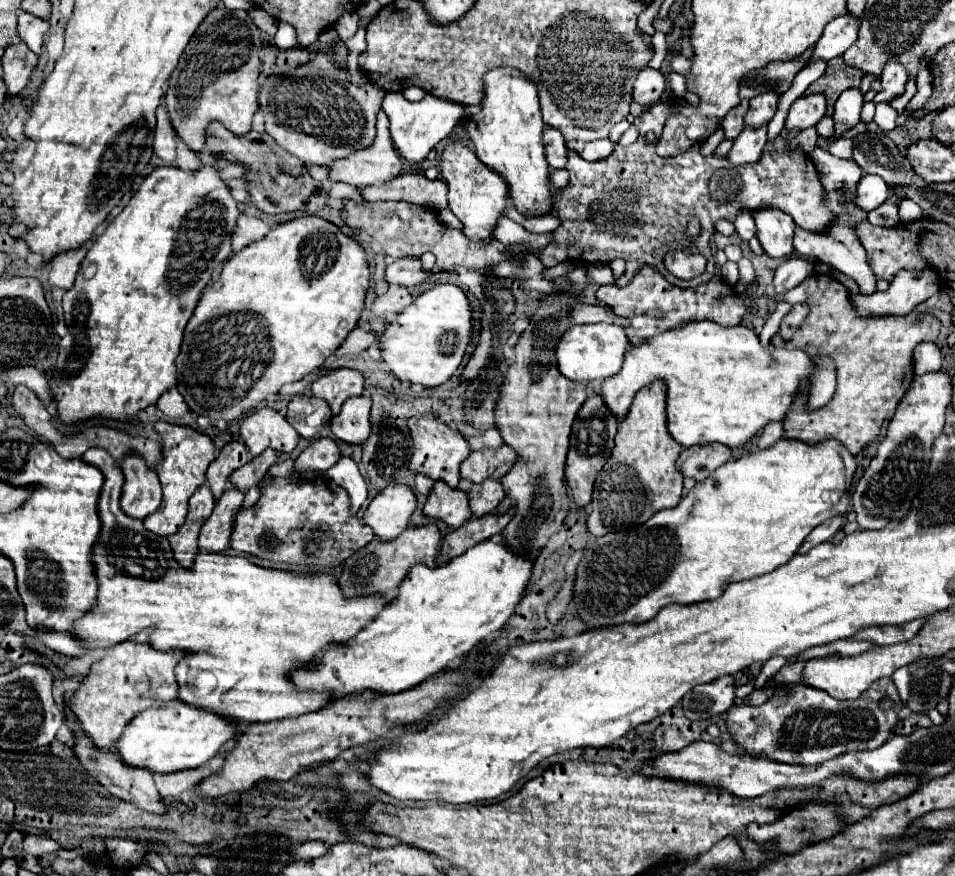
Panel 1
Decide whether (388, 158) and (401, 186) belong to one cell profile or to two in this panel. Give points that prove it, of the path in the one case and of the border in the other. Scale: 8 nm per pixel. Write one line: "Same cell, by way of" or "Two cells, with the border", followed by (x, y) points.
Two cells, with the border (362, 188), (372, 185), (384, 185), (384, 183), (392, 181), (392, 179), (396, 179), (396, 177), (402, 175), (403, 172), (416, 171)

